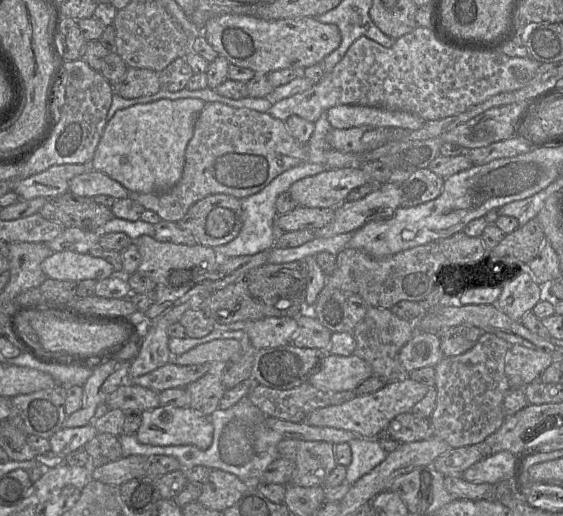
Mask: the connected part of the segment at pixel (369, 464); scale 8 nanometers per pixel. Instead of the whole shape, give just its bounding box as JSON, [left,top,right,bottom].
[344,438,387,485]

